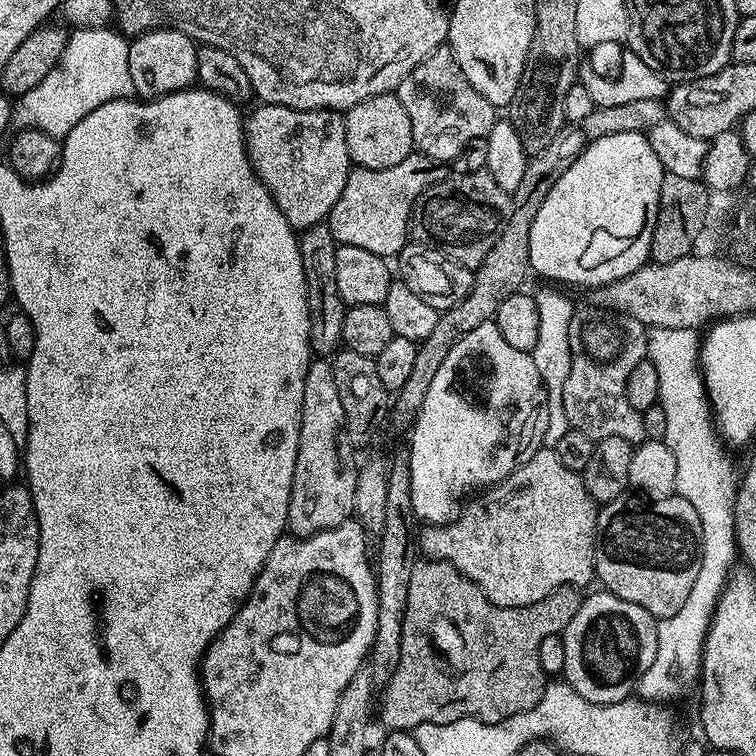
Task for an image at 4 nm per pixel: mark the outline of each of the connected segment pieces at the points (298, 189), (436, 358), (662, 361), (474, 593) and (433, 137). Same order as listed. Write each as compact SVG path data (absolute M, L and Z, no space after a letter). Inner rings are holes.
M261 103L252 113L247 113L243 121L244 147L252 162L256 177L268 187L268 193L274 198L278 210L290 222L290 226L303 230L327 221L332 212L334 202L342 194L342 186L346 186L348 173L354 165L346 150L346 126L344 117L339 111L331 108L319 108L313 112L294 110L277 104Z
M646 98L635 102L622 102L622 106L606 106L594 109L587 118L582 118L580 124L568 124L556 137L546 150L531 157L525 163L522 182L518 182L518 190L510 193L512 197L512 213L510 222L506 222L506 230L490 246L490 254L482 258L480 267L475 269L472 278L470 294L450 310L439 313L437 326L430 336L421 340L416 349L414 366L406 386L395 393L390 404L390 416L405 426L411 425L420 413L422 402L426 398L426 390L430 390L430 382L434 382L434 374L438 374L438 366L454 350L454 346L474 330L474 326L489 323L495 317L498 306L510 298L510 294L521 291L525 287L524 279L530 276L528 263L530 262L530 226L534 226L534 218L538 218L538 210L542 210L542 202L546 202L546 194L554 190L554 182L574 166L577 158L588 149L588 145L598 138L606 138L610 134L634 134L642 132L647 134L651 128L658 126L666 118L666 104L664 100Z
M654 328L648 333L648 361L658 370L659 404L666 410L666 438L664 445L674 454L674 463L678 465L676 479L676 495L682 497L694 510L698 510L698 522L702 526L700 535L700 569L698 578L694 578L694 586L690 590L690 598L682 602L678 614L659 621L656 626L658 634L658 650L654 654L654 662L650 662L650 670L642 674L635 695L645 702L668 702L684 696L697 687L702 676L704 663L704 639L708 628L712 625L712 615L718 606L721 594L728 585L728 578L734 571L732 562L738 558L736 546L736 491L738 480L732 474L732 464L728 461L725 445L718 435L714 423L712 405L708 402L708 394L704 391L704 377L700 370L700 345L702 336L694 328Z
M420 558L415 561L410 573L409 590L406 593L405 616L402 618L401 654L398 657L398 666L394 670L390 682L383 685L384 697L378 700L378 720L385 724L388 730L411 730L423 724L445 724L446 722L458 722L459 720L481 720L487 724L501 724L503 720L514 718L514 714L522 714L530 710L542 698L546 677L542 670L542 662L538 662L538 649L541 648L545 638L558 636L564 633L566 626L570 626L570 618L578 614L578 606L582 599L579 587L569 586L554 590L542 602L534 602L530 606L518 606L507 608L506 606L494 606L482 590L474 582L470 582L456 567L445 560L429 560Z
M447 46L435 48L403 82L394 93L410 114L412 142L417 153L429 156L434 161L444 162L461 155L472 140L488 137L498 119L497 105L486 102L462 74L462 66Z

